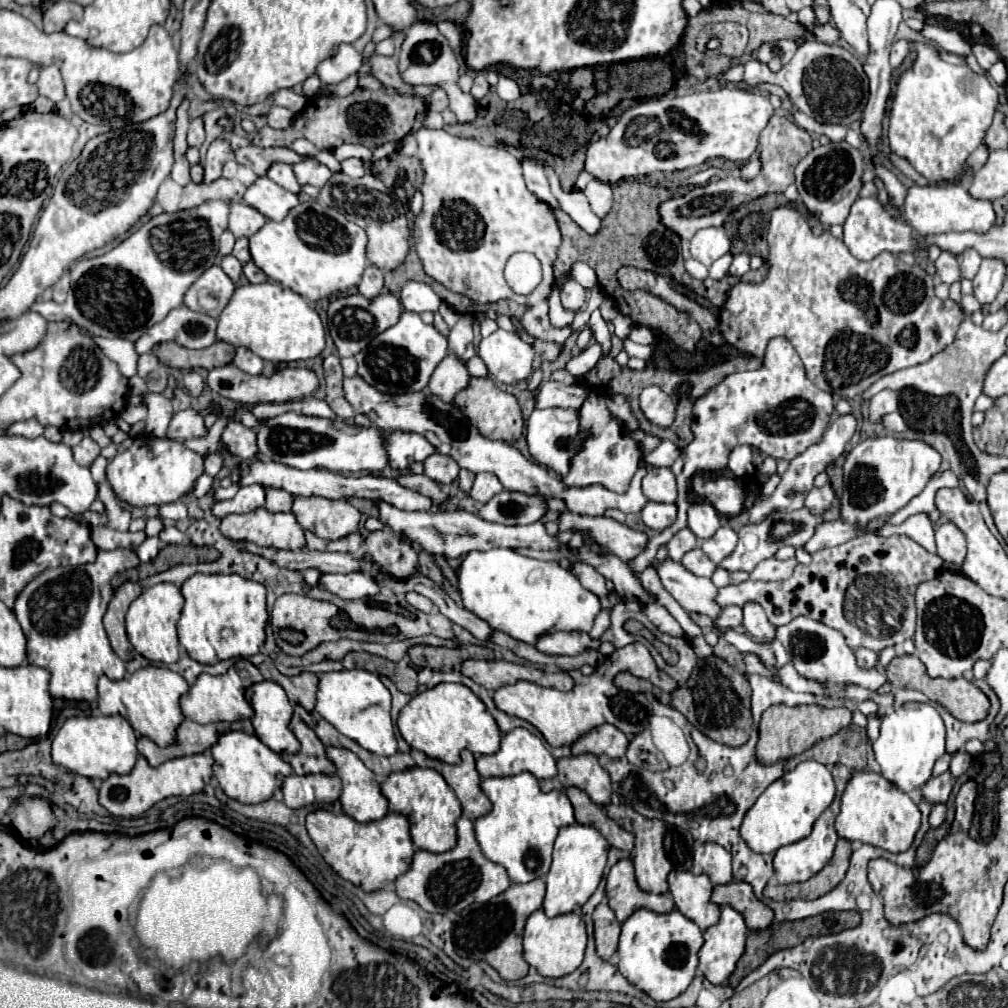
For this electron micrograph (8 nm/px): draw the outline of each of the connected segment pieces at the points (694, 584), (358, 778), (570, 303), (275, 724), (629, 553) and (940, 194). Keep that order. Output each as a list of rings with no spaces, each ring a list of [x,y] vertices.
[[[671,558],[663,560],[661,564],[655,564],[655,570],[659,574],[659,580],[663,588],[687,610],[687,612],[699,612],[707,614],[711,618],[717,618],[721,612],[721,606],[715,602],[715,586],[709,578],[699,578],[691,574],[681,562],[675,562]]]
[[[327,748],[329,760],[337,768],[337,776],[343,782],[341,806],[345,814],[351,814],[357,822],[373,822],[387,814],[387,800],[381,794],[381,786],[375,774],[345,748]]]
[[[567,280],[563,286],[561,286],[561,302],[567,310],[579,310],[581,304],[585,302],[585,288],[575,282],[575,280]]]
[[[269,680],[251,686],[251,706],[253,706],[253,728],[255,736],[275,752],[299,750],[299,742],[289,730],[289,720],[293,706],[285,690]]]
[[[563,512],[559,516],[559,530],[589,530],[595,542],[607,546],[623,562],[641,554],[649,542],[645,532],[631,530],[627,524],[619,524],[605,516],[587,518],[573,512]]]
[[[913,186],[905,198],[905,220],[919,234],[945,234],[945,232],[987,232],[995,222],[995,210],[989,200],[973,198],[965,186],[947,186],[947,188],[931,188],[931,186]]]

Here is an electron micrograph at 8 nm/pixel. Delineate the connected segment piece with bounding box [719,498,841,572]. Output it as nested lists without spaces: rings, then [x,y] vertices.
[[[835,498],[831,508],[827,508],[825,512],[821,514],[813,514],[809,512],[807,508],[801,508],[801,510],[793,510],[789,514],[771,514],[771,518],[767,518],[765,522],[761,524],[747,524],[739,530],[739,542],[737,542],[737,548],[731,556],[727,556],[719,566],[721,568],[727,568],[727,570],[745,570],[745,572],[751,572],[761,560],[765,558],[771,558],[777,548],[781,546],[793,546],[793,548],[803,548],[807,544],[807,540],[815,534],[815,528],[823,522],[833,522],[833,520],[839,520],[841,514],[839,514],[839,506],[841,506],[841,500]]]

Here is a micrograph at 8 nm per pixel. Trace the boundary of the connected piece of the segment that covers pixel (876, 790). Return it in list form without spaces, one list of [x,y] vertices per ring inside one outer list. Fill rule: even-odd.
[[[853,772],[847,788],[841,796],[841,810],[835,820],[835,830],[845,840],[859,840],[871,846],[879,846],[889,852],[905,852],[915,832],[921,824],[921,812],[917,804],[901,792],[897,786],[891,786],[881,774],[875,772]]]

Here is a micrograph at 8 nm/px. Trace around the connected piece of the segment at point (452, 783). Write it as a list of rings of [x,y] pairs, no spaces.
[[[469,750],[461,752],[461,764],[445,764],[435,758],[427,758],[427,766],[437,770],[449,788],[455,792],[463,806],[463,816],[477,820],[479,816],[487,814],[491,810],[489,798],[481,790],[481,776],[475,770],[475,758]]]

